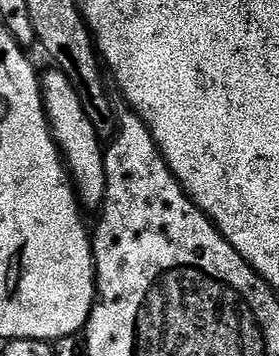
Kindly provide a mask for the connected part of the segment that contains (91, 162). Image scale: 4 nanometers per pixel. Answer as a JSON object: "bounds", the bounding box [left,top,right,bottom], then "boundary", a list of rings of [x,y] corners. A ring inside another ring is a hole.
{"bounds":[40,70,105,209],"boundary":[[[56,70],[40,77],[41,101],[45,107],[45,117],[49,120],[49,129],[53,132],[53,140],[61,151],[69,174],[73,178],[73,187],[77,189],[77,199],[86,209],[100,209],[105,202],[105,162],[103,159],[103,140],[98,136],[95,126],[91,126],[91,118],[83,110],[83,102],[79,102],[79,94],[75,94],[75,86],[67,78],[67,74]]]}

